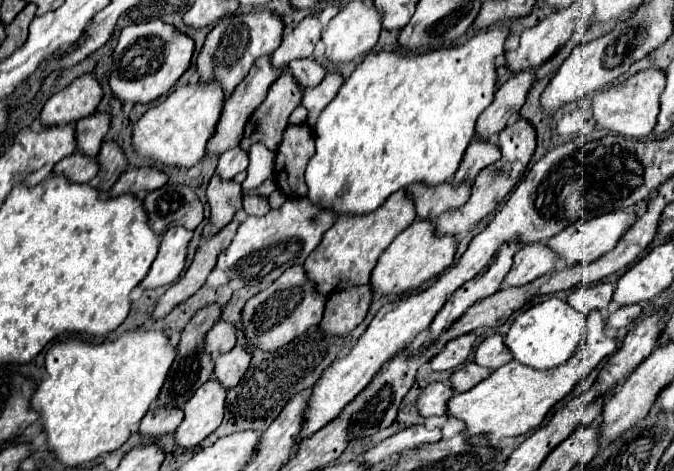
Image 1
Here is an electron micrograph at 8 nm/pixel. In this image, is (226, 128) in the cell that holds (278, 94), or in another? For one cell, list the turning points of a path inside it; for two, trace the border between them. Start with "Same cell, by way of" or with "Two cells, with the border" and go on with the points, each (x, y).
Two cells, with the border (239, 146), (250, 116), (264, 101), (270, 86), (282, 74)

